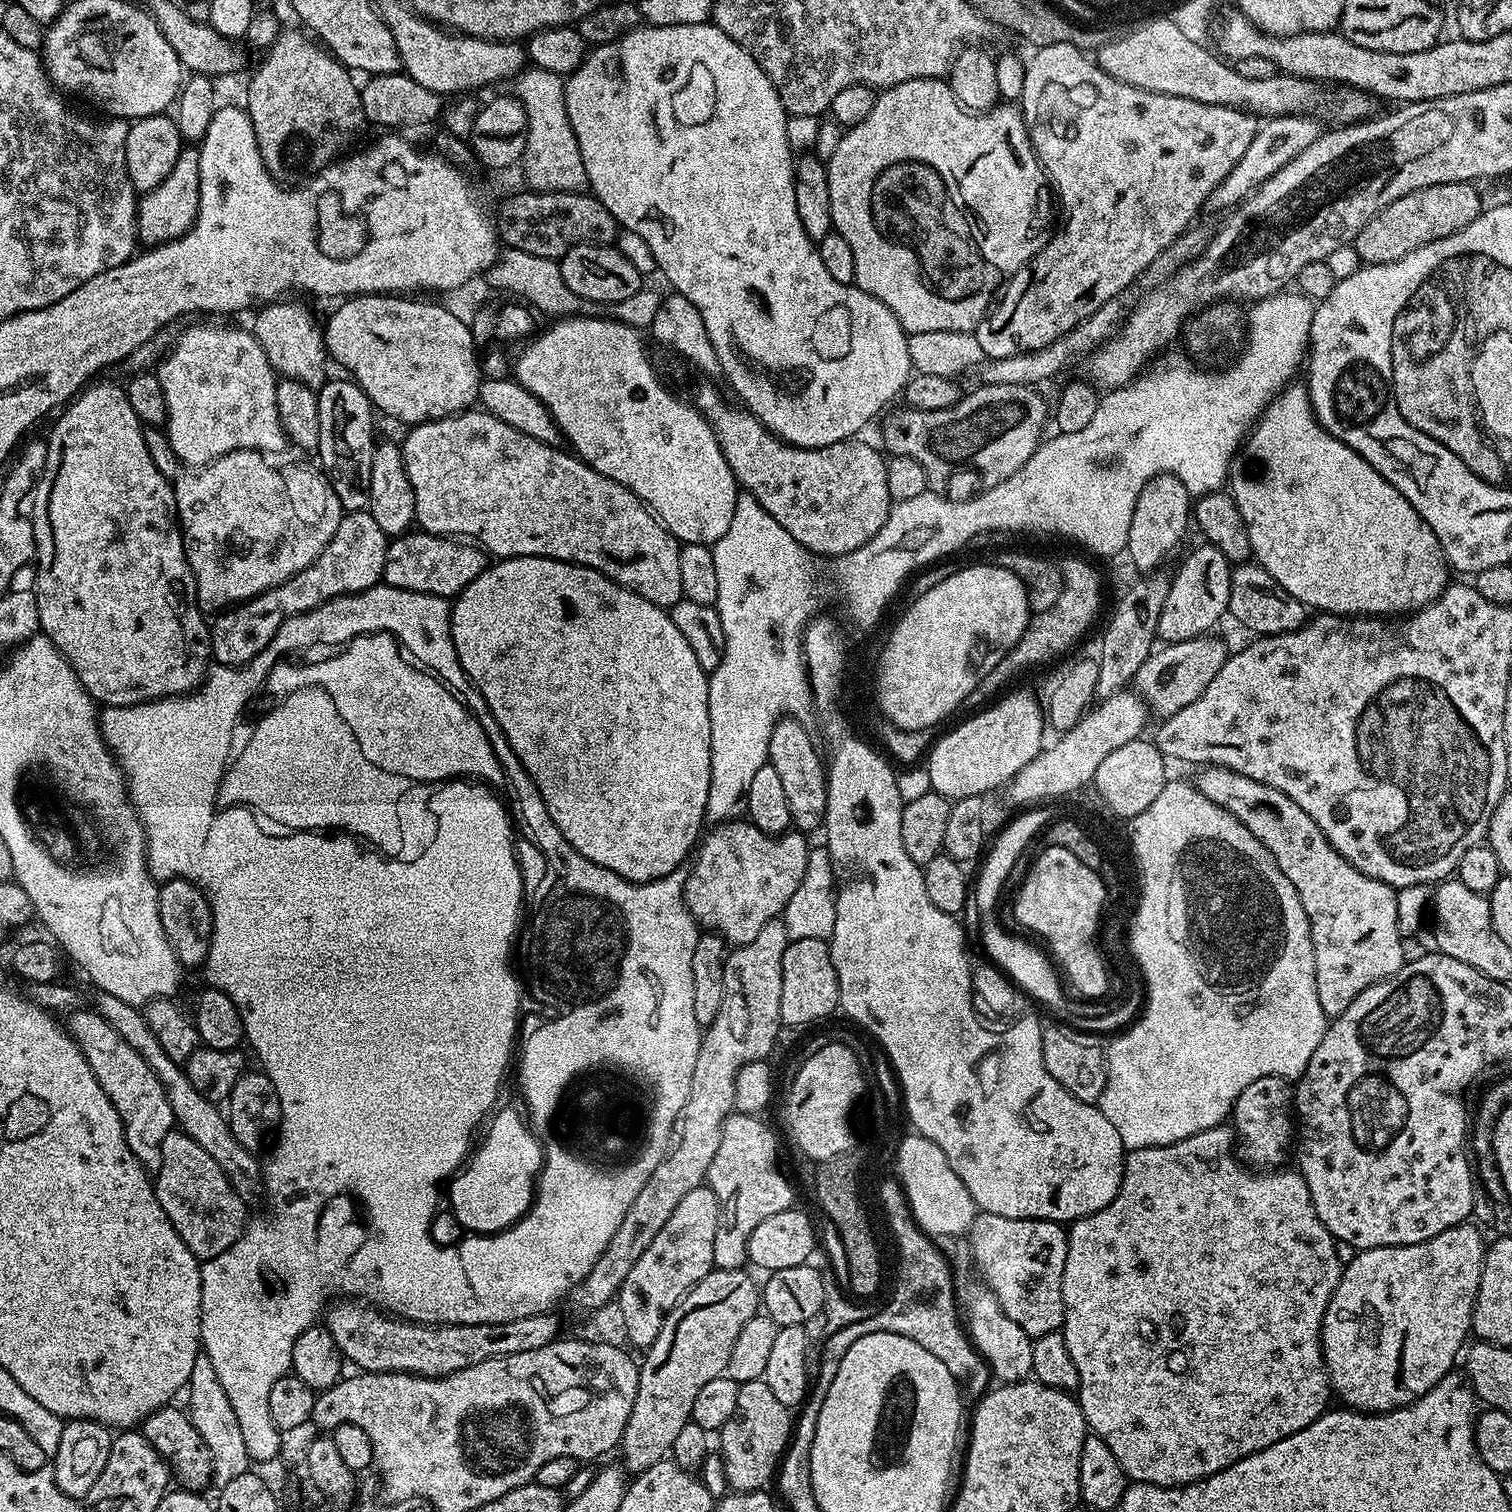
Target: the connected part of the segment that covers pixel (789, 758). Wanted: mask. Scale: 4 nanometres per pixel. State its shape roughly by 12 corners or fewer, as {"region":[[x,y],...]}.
{"region":[[785,715],[770,734],[793,825],[826,818],[828,773],[805,721]]}

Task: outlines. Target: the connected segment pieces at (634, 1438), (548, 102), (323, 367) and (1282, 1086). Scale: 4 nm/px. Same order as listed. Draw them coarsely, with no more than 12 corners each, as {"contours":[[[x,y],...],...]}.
{"contours":[[[716,1268],[643,1353],[618,1445],[629,1473],[671,1453],[761,1308]],[[563,77],[515,79],[527,120],[521,168],[531,191],[587,187]],[[263,305],[250,331],[281,377],[319,390],[330,365],[302,305]],[[1293,1085],[1246,1086],[1232,1124],[1243,1159],[1276,1168],[1294,1134]]]}

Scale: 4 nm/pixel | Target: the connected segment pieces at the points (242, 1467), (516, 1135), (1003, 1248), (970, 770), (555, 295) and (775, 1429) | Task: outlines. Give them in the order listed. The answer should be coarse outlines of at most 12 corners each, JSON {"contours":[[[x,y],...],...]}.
{"contours":[[[203,1350],[187,1414],[211,1452],[213,1485],[249,1471],[242,1430]],[[500,1112],[452,1188],[460,1220],[500,1228],[528,1204],[536,1144]],[[980,1212],[979,1279],[1030,1337],[1064,1326],[1055,1220]],[[1028,692],[972,714],[927,753],[949,802],[1003,789],[1045,747]],[[505,247],[490,287],[548,318],[577,315],[584,301],[557,261]],[[764,1379],[740,1385],[718,1432],[727,1487],[773,1483],[793,1413]]]}

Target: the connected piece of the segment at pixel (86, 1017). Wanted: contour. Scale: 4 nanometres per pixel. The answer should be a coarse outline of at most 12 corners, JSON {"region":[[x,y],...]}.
{"region":[[94,1010],[67,1017],[124,1136],[150,1174],[173,1131],[142,1054]]}

